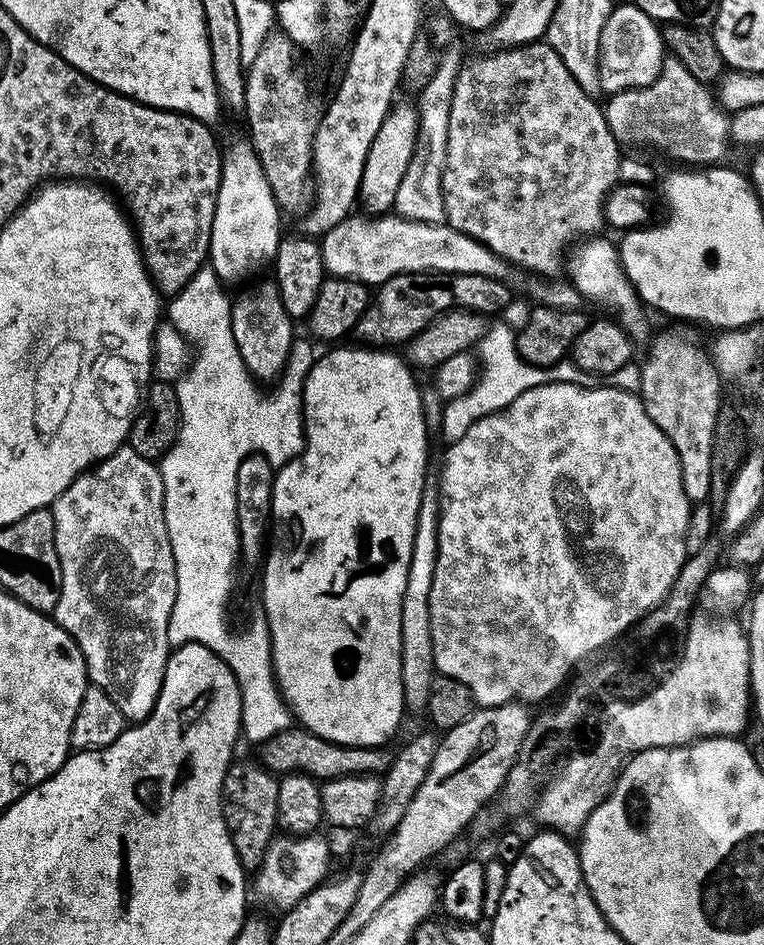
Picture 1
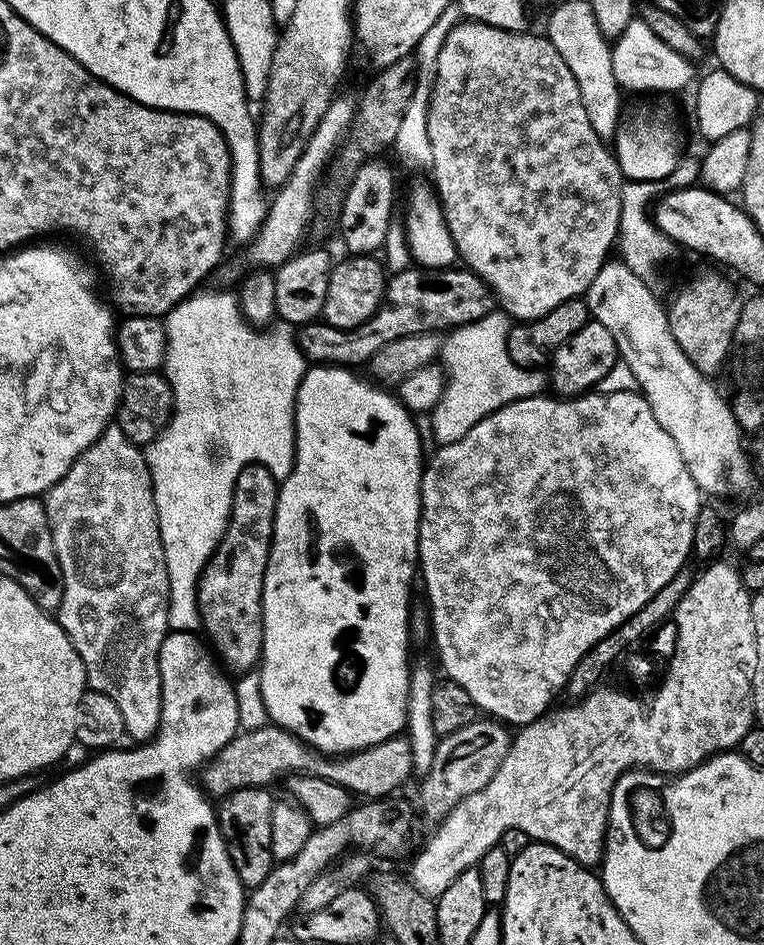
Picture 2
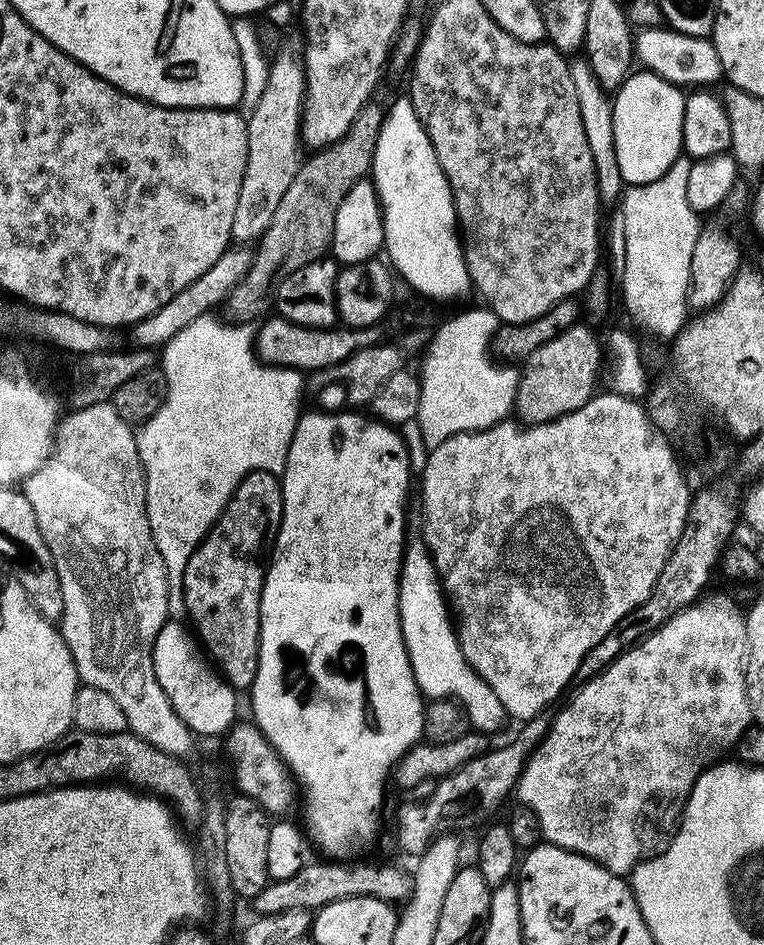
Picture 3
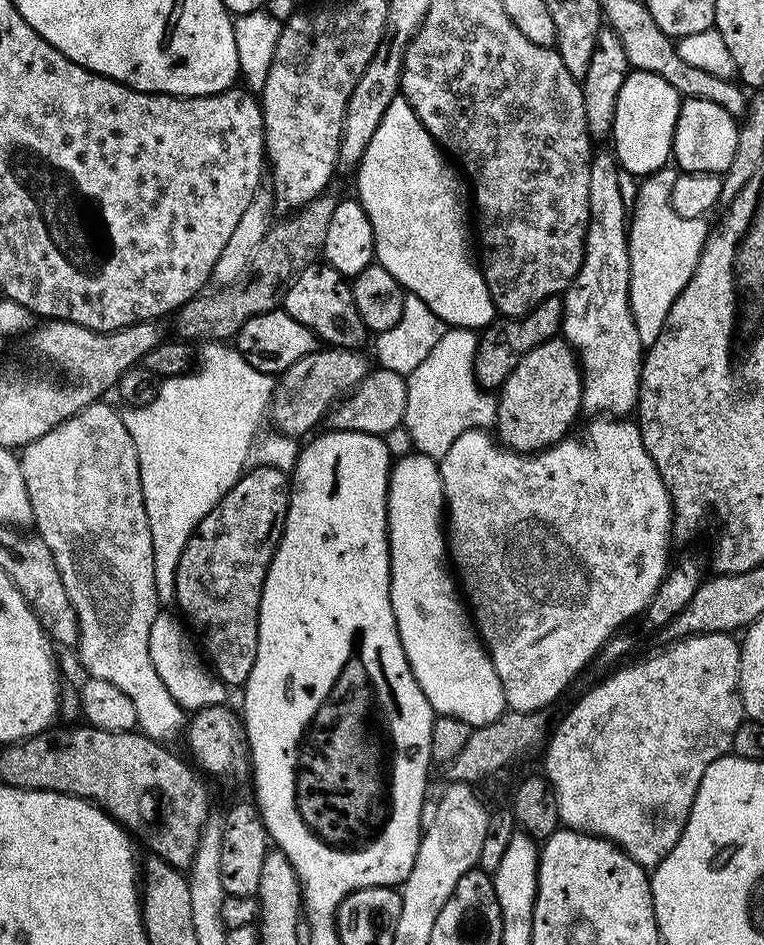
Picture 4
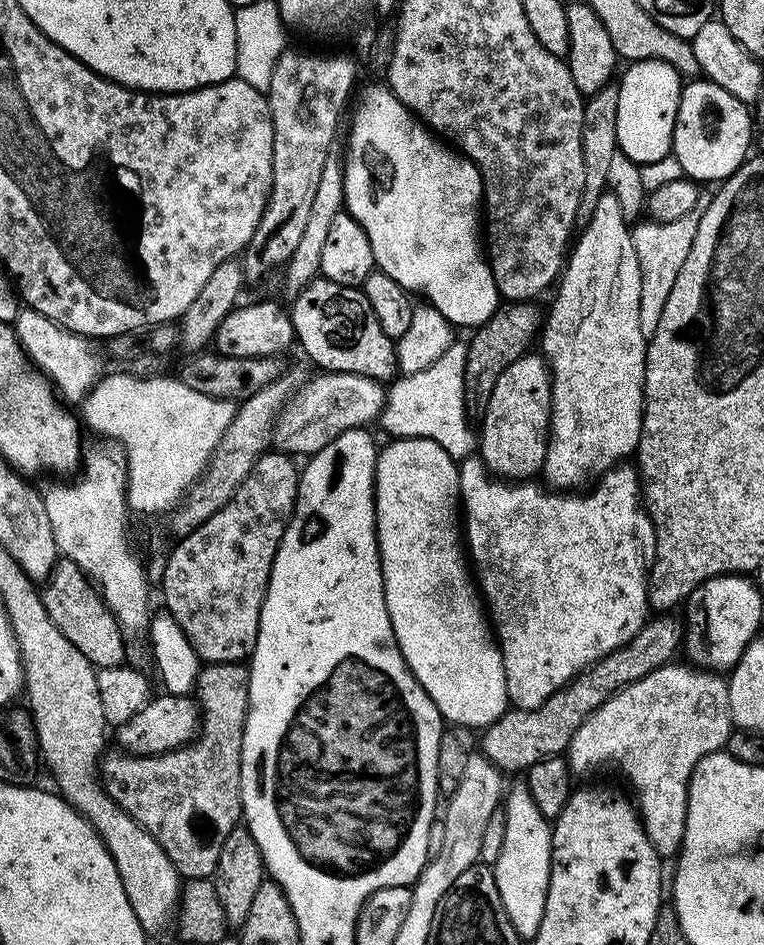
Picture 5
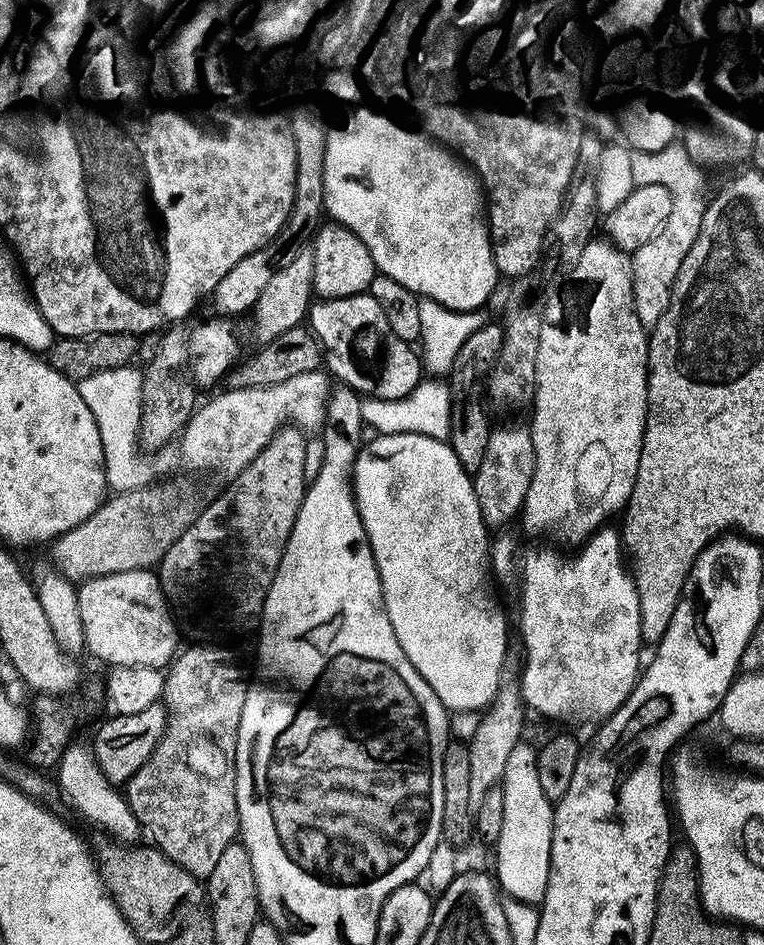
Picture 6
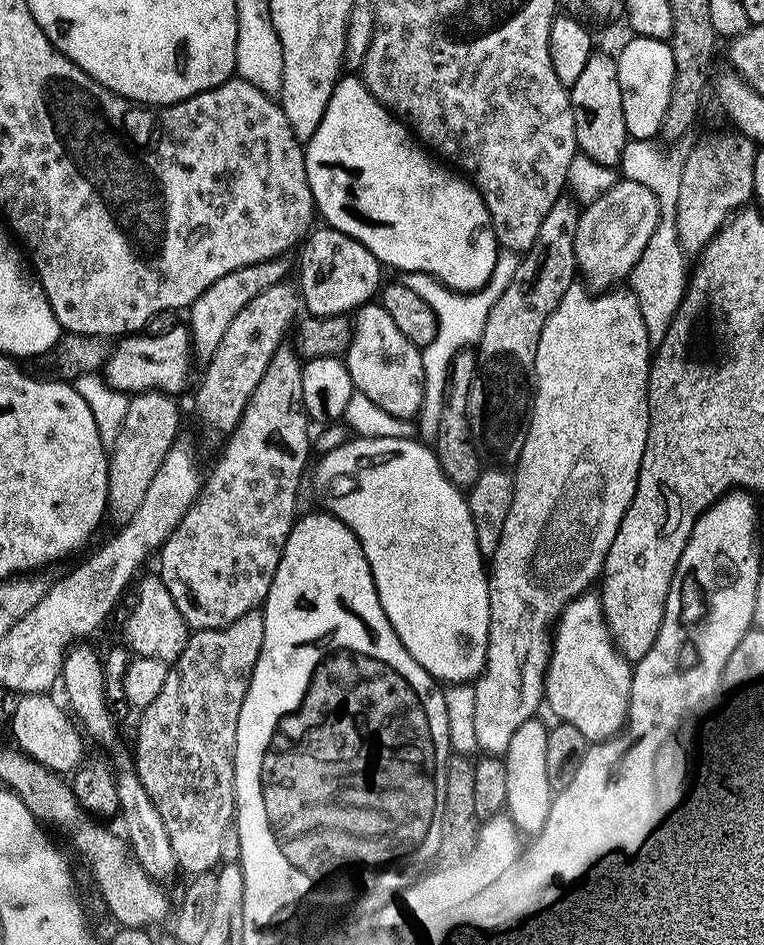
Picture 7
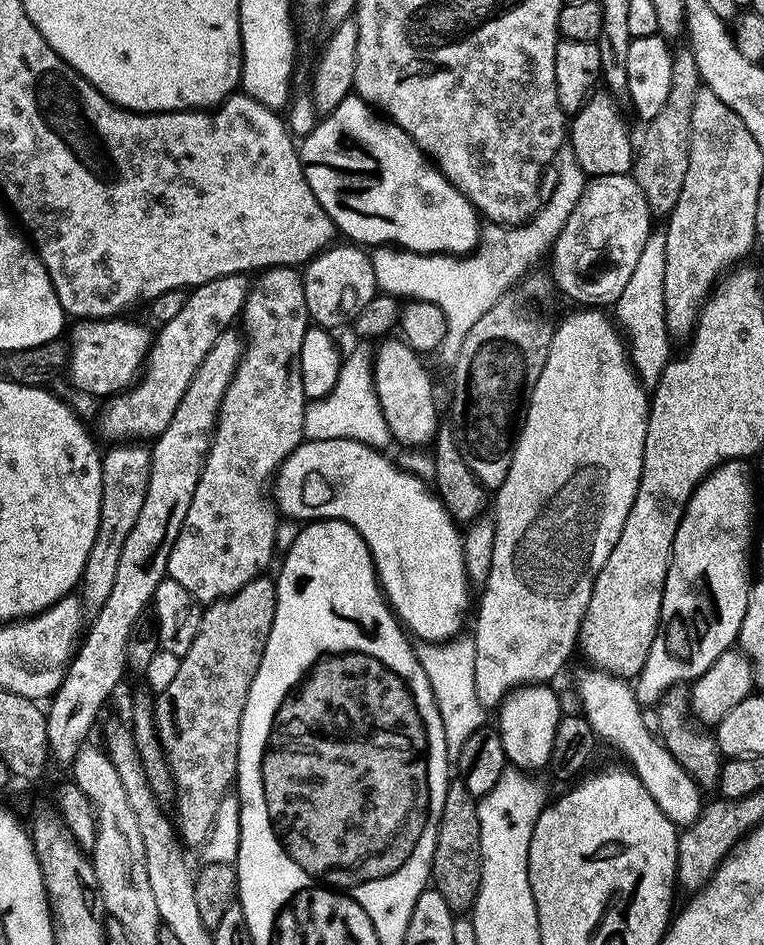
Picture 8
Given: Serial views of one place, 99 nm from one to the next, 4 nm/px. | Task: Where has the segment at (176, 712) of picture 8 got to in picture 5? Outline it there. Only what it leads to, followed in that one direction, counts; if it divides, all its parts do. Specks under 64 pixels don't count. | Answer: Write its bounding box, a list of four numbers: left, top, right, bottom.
[100,664,248,880]

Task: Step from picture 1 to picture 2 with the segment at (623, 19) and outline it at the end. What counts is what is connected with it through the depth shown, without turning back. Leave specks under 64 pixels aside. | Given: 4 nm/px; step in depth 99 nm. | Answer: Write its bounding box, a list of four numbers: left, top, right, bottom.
[612,18,693,92]

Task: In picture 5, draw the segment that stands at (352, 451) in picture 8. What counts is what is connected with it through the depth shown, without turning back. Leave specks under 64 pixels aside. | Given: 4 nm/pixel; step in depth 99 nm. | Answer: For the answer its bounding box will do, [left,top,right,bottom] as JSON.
[376,437,509,730]

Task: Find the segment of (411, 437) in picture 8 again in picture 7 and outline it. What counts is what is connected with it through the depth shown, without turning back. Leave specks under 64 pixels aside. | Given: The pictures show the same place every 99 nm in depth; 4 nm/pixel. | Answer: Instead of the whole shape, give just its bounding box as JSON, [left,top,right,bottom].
[346,302,424,422]

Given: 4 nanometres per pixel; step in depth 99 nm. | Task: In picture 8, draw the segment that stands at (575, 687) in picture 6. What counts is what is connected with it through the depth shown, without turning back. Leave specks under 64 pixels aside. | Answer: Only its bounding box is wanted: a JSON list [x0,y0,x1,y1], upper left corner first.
[580,670,706,826]

